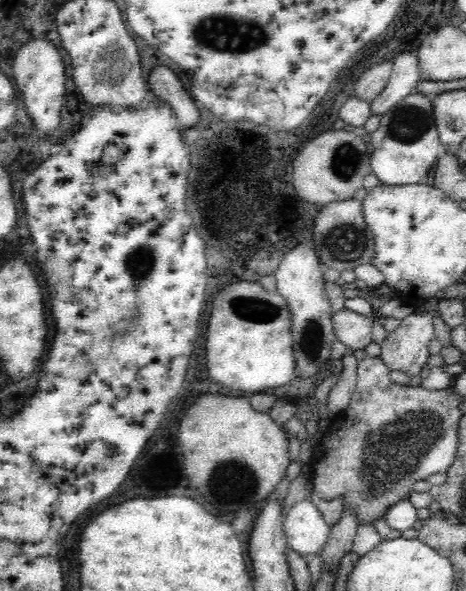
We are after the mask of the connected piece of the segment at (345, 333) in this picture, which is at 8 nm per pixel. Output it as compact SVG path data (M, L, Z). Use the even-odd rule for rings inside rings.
M343 309L334 313L332 325L336 338L353 351L365 349L372 343L371 317Z

